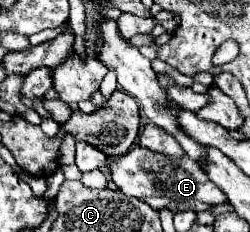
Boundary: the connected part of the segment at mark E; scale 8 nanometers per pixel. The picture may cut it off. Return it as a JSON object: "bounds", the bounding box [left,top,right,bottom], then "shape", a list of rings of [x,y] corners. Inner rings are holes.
{"bounds":[108,145,226,213],"shape":[[[136,145],[126,155],[122,155],[120,161],[112,161],[108,169],[110,169],[110,179],[116,183],[116,187],[124,195],[146,201],[154,211],[170,209],[172,213],[178,213],[178,211],[200,213],[214,205],[226,203],[226,195],[222,195],[222,191],[214,187],[208,175],[198,167],[198,163],[194,163],[192,159],[186,159],[186,155],[168,157]]]}

